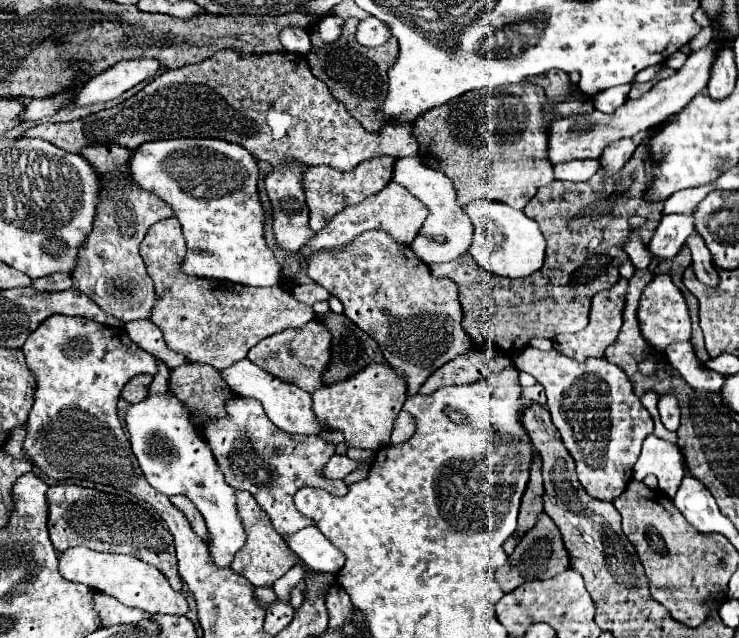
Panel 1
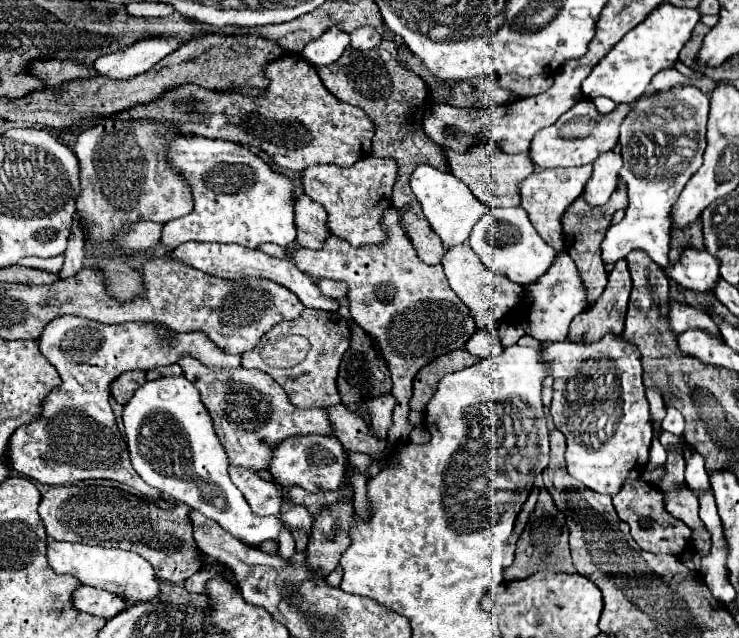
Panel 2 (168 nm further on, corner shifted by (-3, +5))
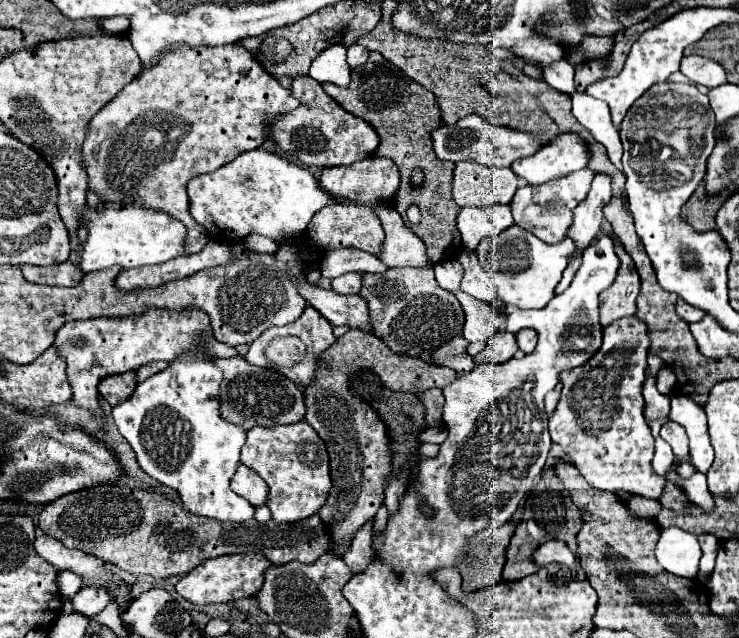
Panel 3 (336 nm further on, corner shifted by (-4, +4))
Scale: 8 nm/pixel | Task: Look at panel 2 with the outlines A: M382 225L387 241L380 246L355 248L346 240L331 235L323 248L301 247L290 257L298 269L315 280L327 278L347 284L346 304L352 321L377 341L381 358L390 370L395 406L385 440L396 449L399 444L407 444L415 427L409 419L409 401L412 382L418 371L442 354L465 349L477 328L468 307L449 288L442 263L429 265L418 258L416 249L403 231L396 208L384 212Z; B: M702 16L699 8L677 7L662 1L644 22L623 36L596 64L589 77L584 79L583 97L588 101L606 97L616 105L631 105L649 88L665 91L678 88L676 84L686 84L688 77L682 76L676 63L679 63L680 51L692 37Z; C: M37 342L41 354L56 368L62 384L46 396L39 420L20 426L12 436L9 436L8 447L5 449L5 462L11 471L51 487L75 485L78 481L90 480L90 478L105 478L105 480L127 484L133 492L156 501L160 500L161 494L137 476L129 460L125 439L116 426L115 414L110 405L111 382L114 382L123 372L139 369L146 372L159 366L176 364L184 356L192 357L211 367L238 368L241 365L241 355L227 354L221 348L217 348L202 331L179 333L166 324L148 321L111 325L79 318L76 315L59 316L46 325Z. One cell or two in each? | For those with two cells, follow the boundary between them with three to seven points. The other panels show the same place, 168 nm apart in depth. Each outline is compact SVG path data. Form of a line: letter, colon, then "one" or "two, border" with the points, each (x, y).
A: one
B: two, border (675, 67), (667, 67), (659, 71), (650, 81), (650, 87)
C: one

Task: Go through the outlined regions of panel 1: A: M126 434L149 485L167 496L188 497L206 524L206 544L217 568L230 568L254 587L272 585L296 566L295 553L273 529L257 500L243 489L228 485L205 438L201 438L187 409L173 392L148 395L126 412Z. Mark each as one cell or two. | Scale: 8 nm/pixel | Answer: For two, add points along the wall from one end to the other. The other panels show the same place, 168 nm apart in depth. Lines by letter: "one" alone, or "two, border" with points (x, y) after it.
A: two, border (234, 488), (235, 508), (244, 530), (245, 539), (236, 551), (231, 567)

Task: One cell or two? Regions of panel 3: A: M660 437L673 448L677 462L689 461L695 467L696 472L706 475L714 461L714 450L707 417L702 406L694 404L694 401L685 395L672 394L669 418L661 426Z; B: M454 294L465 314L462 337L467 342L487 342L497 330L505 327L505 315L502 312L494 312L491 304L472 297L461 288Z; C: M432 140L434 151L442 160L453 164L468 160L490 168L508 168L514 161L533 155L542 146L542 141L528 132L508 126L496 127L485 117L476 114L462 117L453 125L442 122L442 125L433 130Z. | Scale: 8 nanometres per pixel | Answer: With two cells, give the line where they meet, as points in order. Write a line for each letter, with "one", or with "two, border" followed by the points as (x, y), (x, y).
A: two, border (668, 420), (675, 420), (684, 429), (688, 440), (689, 460)
B: one
C: one

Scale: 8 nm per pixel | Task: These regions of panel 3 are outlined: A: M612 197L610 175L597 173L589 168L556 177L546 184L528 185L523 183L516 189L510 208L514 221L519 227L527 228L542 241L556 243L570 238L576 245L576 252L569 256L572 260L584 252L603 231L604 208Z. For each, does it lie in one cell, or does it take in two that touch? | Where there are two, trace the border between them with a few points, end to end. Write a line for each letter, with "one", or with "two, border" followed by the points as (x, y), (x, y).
A: two, border (594, 174), (586, 197), (572, 211), (571, 223), (565, 233), (566, 237)

